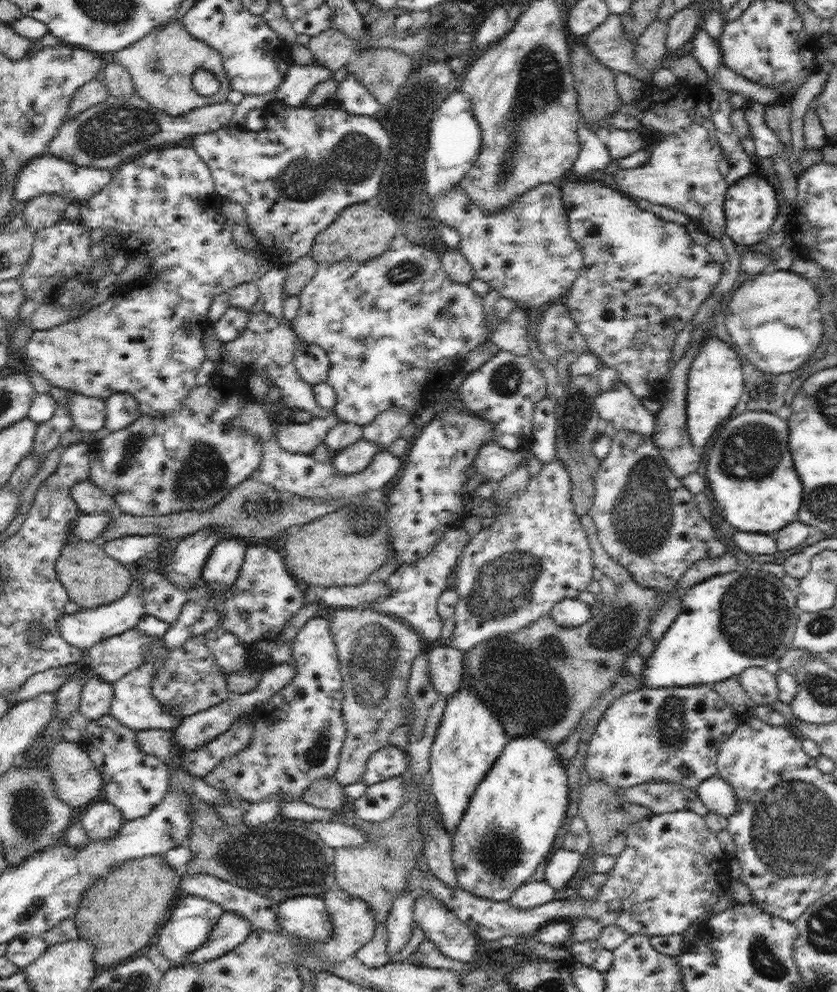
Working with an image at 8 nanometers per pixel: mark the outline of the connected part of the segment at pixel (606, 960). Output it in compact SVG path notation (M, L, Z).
M588 939L584 942L570 942L570 959L580 961L583 965L606 973L612 967L613 951L604 948L598 939Z

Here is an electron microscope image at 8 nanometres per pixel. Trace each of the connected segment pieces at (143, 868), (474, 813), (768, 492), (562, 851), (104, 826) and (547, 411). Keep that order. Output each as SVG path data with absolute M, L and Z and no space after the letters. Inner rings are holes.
M150 855L122 862L118 868L114 868L114 872L108 878L96 882L95 886L84 894L73 917L79 938L90 942L95 949L93 956L98 967L122 965L138 950L149 947L154 942L158 935L156 926L166 913L170 901L174 900L176 891L180 890L180 881L181 871L168 866L163 855Z
M516 736L511 739L511 742L504 748L502 755L494 762L494 766L488 770L488 774L482 778L482 782L478 784L470 804L464 812L464 816L460 818L454 834L451 836L452 841L452 860L454 870L456 870L456 878L458 878L459 888L474 894L480 898L487 898L496 902L502 902L512 897L512 894L525 882L531 880L531 877L536 874L538 864L542 862L550 852L550 848L554 845L554 840L558 838L560 827L564 827L564 819L566 818L566 809L568 808L569 798L568 776L566 775L566 766L559 760L558 752L556 752L554 745L543 742L536 736Z
M744 412L724 424L706 466L713 507L726 522L740 530L775 535L798 516L804 494L788 450L788 422L770 412ZM766 438L768 448L776 448L772 470L766 470Z
M564 847L556 850L546 865L545 881L554 891L562 891L572 880L572 876L578 872L582 864L583 854Z
M99 799L88 806L81 821L89 839L106 839L116 835L126 820L118 806Z
M556 398L540 399L533 411L531 453L543 464L556 458Z

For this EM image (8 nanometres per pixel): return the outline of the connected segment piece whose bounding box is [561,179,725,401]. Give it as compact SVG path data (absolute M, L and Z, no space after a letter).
M564 180L564 182L565 185L561 188L562 201L564 209L566 213L568 213L570 235L572 235L572 238L578 243L578 247L580 247L583 254L584 269L578 274L577 279L574 280L570 290L563 296L561 302L564 302L564 305L568 307L568 311L570 311L570 315L572 315L572 320L576 323L580 334L586 339L587 345L589 346L588 352L594 354L602 365L616 369L621 378L621 382L626 383L636 397L658 401L664 396L667 379L669 379L671 375L670 358L672 358L676 335L684 329L684 325L686 325L688 321L694 318L694 315L698 312L698 308L700 308L702 303L714 292L716 285L720 282L720 279L722 279L725 266L718 264L714 260L712 255L706 250L706 246L696 244L696 242L692 240L692 236L686 231L684 225L658 218L652 211L641 210L635 204L635 200L629 198L623 192L591 180Z

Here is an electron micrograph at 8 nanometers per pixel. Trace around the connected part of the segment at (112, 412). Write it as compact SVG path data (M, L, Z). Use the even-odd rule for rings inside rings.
M114 392L106 400L107 418L104 428L110 432L124 428L141 415L138 401L128 392Z

